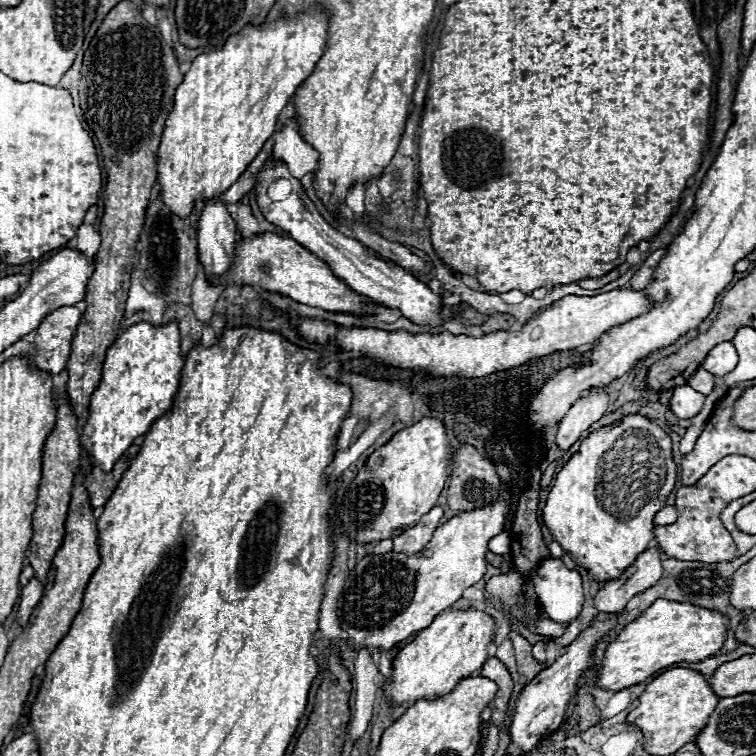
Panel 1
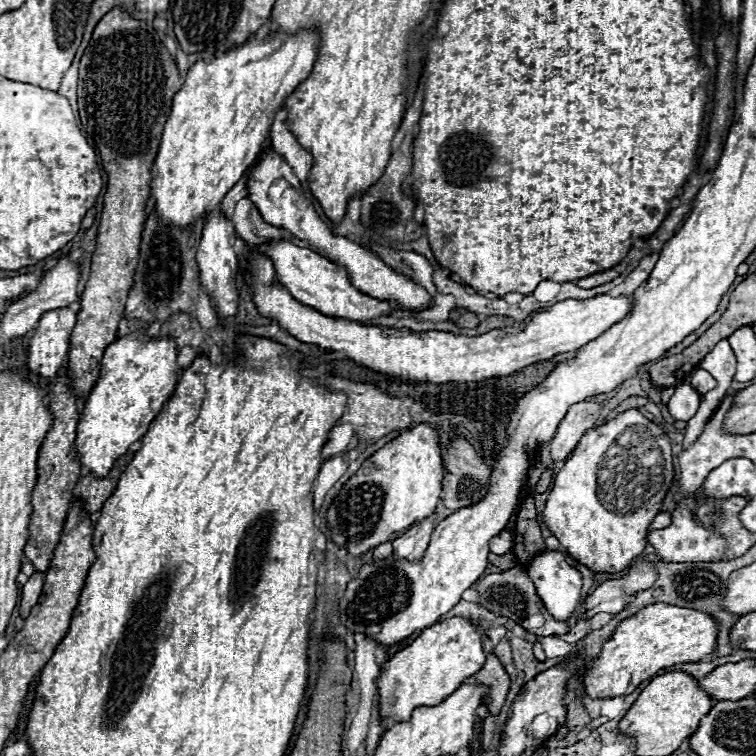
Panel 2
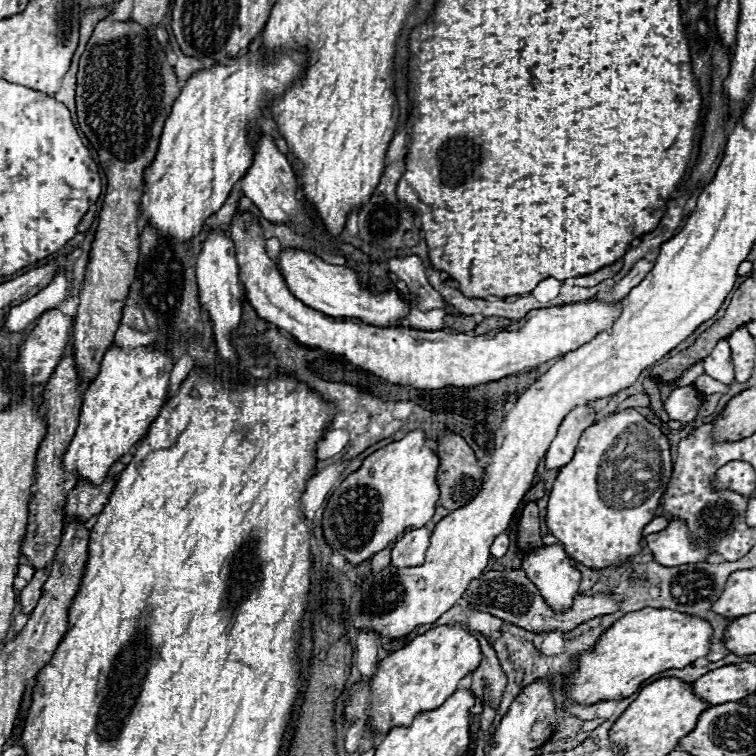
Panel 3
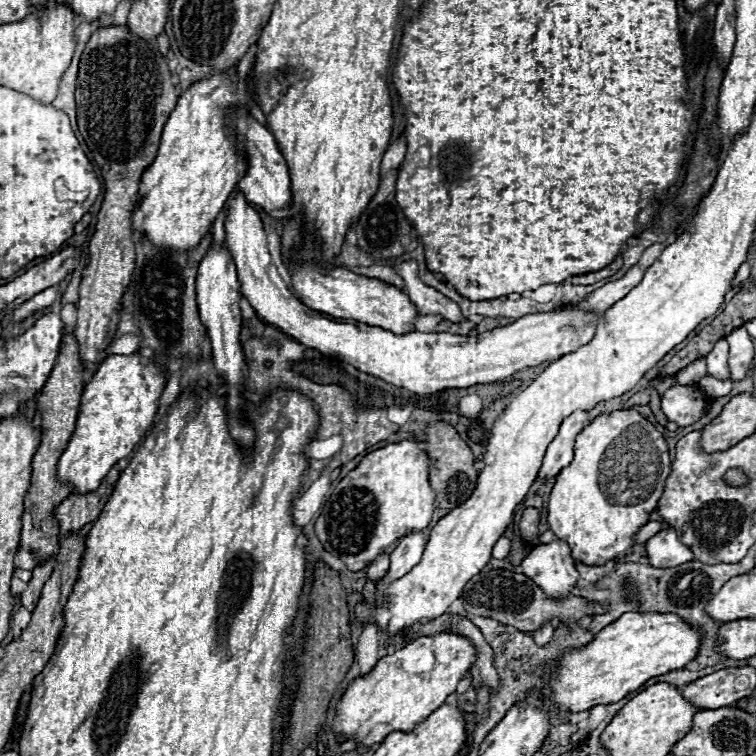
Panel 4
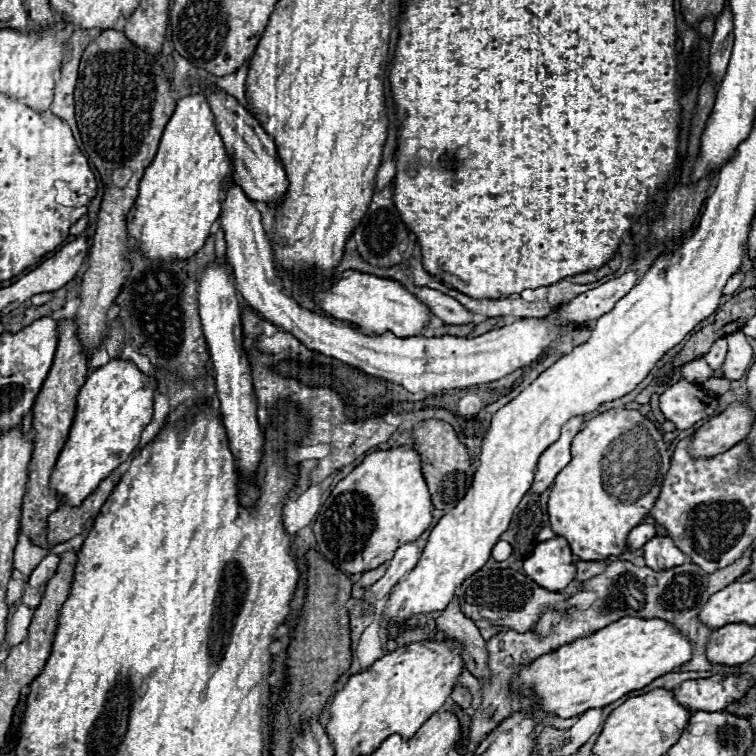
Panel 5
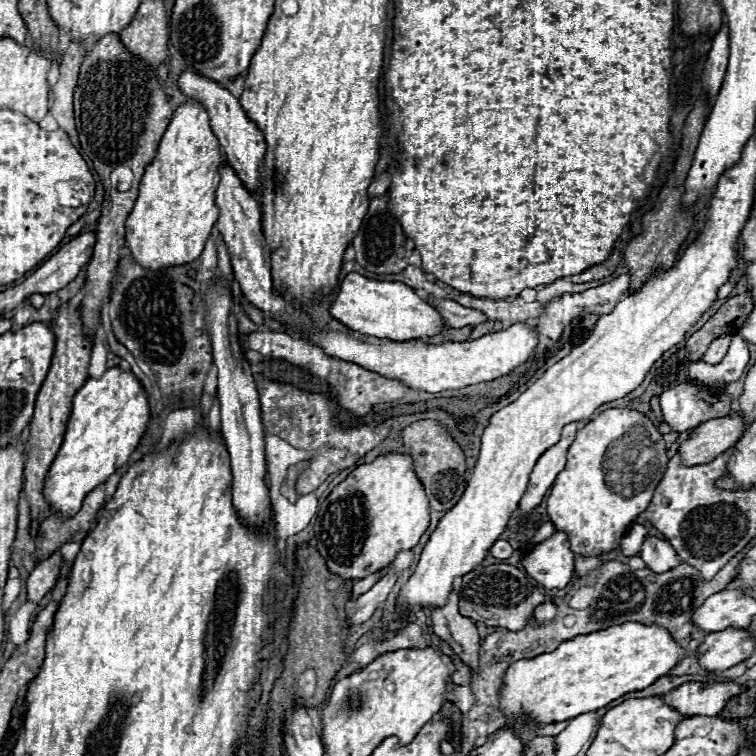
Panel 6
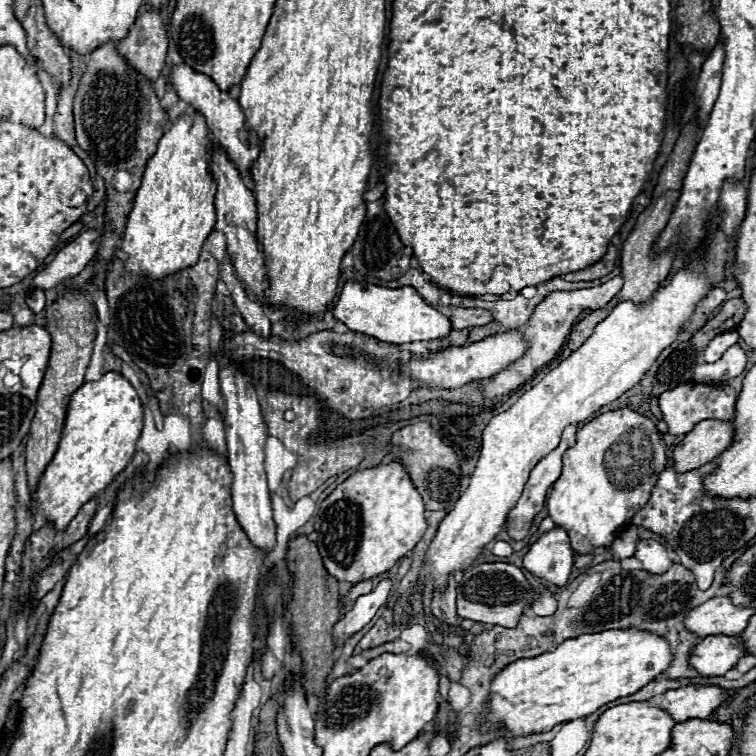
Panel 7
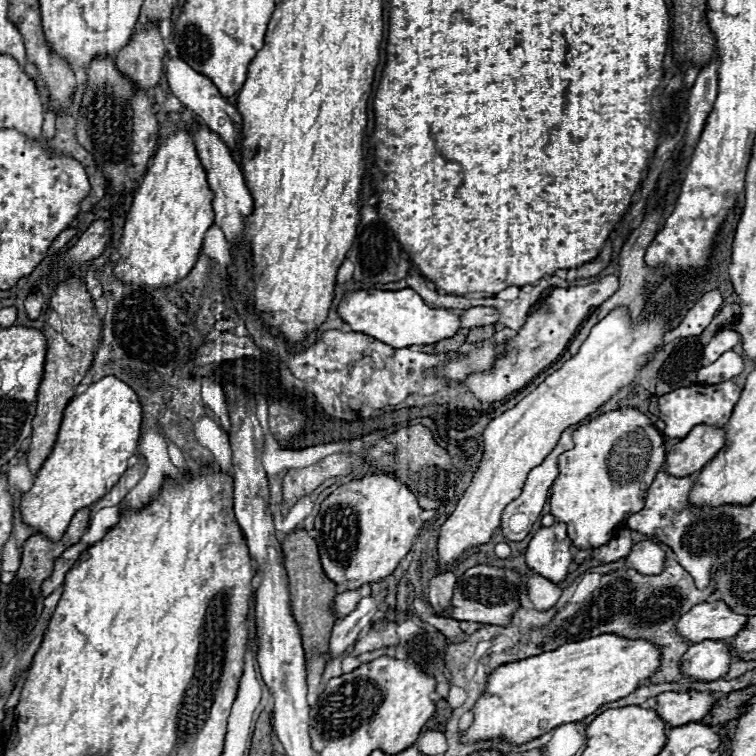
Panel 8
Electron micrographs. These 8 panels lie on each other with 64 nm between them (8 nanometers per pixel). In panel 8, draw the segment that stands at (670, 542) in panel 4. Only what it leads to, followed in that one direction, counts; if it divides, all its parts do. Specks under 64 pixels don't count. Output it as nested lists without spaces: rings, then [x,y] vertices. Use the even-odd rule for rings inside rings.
[[[638,542],[626,556],[626,560],[642,574],[660,574],[664,568],[664,558],[664,550],[654,542]]]

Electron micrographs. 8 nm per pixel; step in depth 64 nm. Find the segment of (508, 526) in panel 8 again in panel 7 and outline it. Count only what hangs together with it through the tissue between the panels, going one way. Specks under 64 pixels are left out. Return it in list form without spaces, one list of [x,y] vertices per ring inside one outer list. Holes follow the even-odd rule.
[[[576,424],[568,426],[562,434],[558,448],[554,448],[548,456],[544,456],[530,472],[530,478],[528,478],[524,492],[522,492],[522,498],[508,512],[508,518],[506,518],[506,530],[508,530],[512,540],[522,540],[528,536],[528,530],[532,526],[534,516],[544,506],[548,488],[558,480],[558,476],[562,472],[562,454],[568,448],[572,448],[572,444],[576,442],[574,440],[576,430],[578,430]]]

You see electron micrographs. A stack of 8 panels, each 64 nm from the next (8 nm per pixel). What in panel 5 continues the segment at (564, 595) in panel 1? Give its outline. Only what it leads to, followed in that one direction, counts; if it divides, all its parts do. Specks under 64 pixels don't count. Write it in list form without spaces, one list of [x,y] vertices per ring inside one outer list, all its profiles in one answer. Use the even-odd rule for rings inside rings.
[[[556,536],[536,544],[532,554],[524,560],[524,574],[550,592],[564,590],[576,576],[568,542],[562,536]]]

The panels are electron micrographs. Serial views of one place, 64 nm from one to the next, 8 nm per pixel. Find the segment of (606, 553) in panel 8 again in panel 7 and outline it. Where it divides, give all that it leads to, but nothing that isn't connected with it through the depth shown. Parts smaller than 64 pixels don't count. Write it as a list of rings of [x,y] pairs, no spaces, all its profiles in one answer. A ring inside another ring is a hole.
[[[628,526],[626,530],[622,530],[618,534],[618,538],[612,542],[612,546],[608,546],[606,550],[614,556],[614,560],[622,560],[622,558],[630,558],[636,550],[636,542],[638,542],[638,526]]]

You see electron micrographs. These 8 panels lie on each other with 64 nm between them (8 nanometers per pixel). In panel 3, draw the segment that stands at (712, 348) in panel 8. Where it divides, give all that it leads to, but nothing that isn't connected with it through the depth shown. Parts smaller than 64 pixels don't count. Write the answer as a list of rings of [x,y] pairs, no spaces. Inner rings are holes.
[[[720,340],[714,348],[714,352],[710,356],[706,356],[702,360],[706,374],[712,376],[718,382],[724,384],[732,384],[734,382],[734,366],[732,366],[732,358],[730,358],[730,348],[726,340]]]

